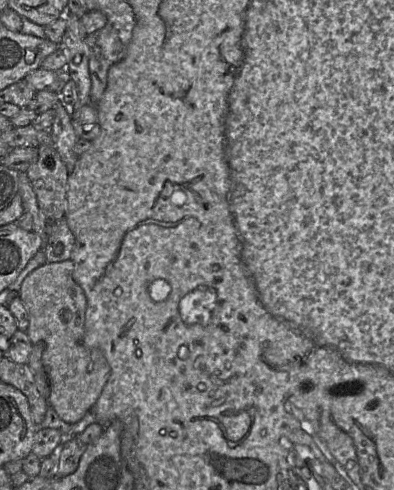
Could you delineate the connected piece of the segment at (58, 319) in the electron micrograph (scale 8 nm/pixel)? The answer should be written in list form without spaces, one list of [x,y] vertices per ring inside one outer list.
[[[70,259],[45,263],[24,279],[18,292],[28,315],[28,328],[25,332],[32,345],[42,345],[41,361],[49,384],[48,405],[68,424],[79,422],[92,409],[110,373],[103,353],[99,349],[89,349],[84,345],[86,297],[73,280],[72,272],[73,262]]]

